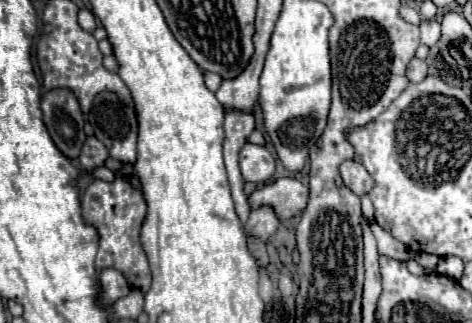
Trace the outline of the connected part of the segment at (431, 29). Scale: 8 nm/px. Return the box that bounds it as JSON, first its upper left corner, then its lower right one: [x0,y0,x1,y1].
[420,20,440,46]

